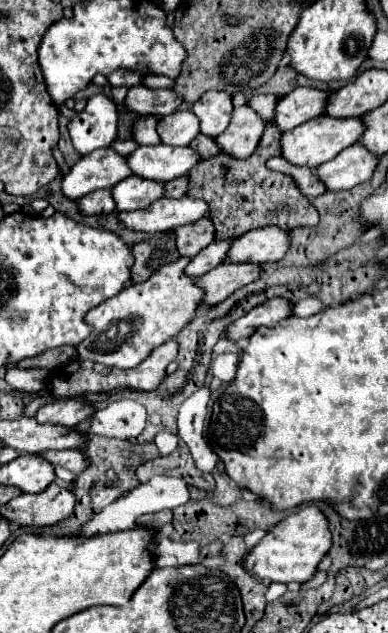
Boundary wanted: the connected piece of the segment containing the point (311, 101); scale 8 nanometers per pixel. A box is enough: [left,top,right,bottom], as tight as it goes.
[275,88,331,132]

